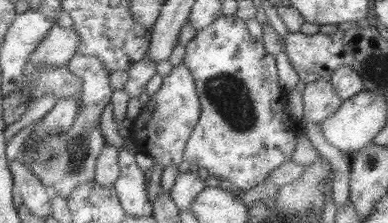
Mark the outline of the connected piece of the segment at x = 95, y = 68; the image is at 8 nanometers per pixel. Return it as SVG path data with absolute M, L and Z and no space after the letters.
M75 53L66 64L69 72L79 78L82 84L79 111L72 127L56 135L45 135L37 141L31 141L28 136L24 140L22 154L17 158L52 195L64 199L76 189L76 186L94 181L96 158L104 145L98 126L99 115L104 105L111 101L113 92L109 86L109 71L98 58Z

